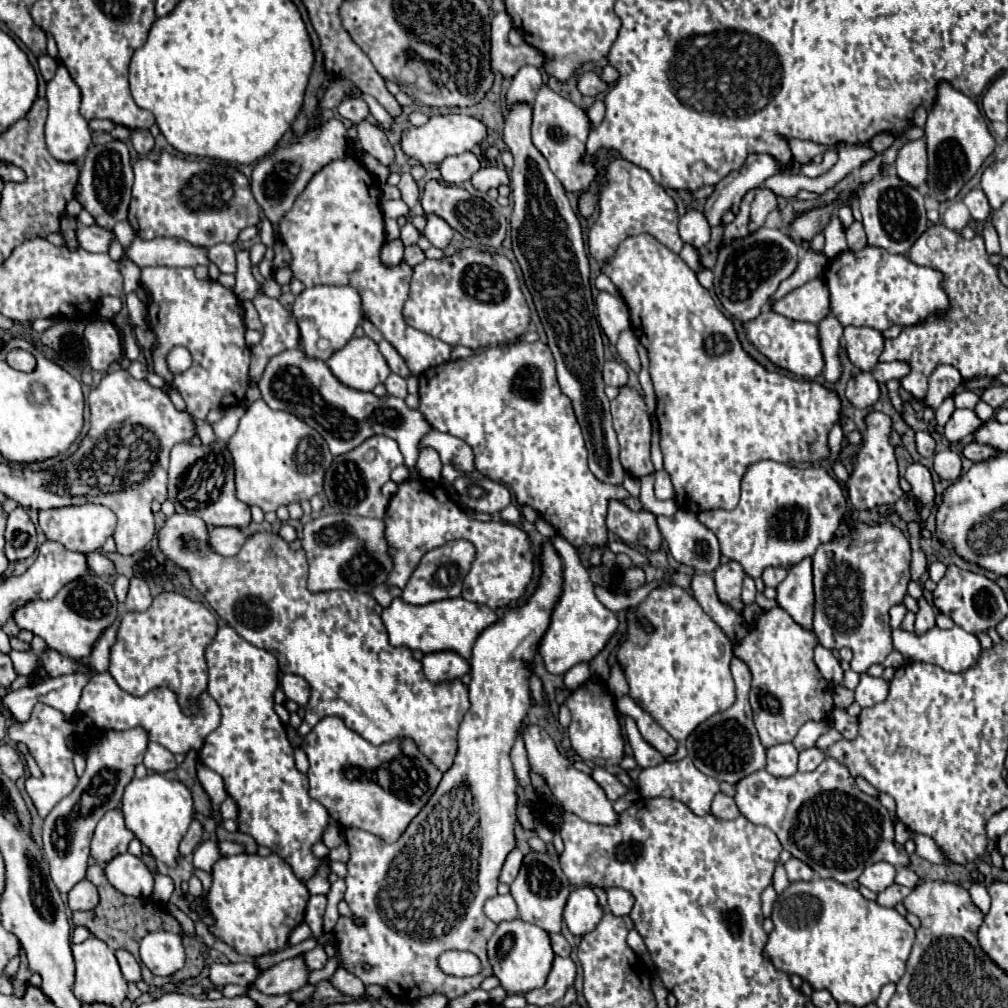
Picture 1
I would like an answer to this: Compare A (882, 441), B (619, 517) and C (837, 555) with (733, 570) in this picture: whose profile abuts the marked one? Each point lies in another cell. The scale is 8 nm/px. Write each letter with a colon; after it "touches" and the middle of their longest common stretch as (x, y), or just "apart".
A: apart
B: apart
C: apart

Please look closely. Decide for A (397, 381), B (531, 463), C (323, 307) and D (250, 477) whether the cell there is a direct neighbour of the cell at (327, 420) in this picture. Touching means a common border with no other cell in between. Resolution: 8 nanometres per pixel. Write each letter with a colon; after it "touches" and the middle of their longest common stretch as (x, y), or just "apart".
A: touches (395, 396)
B: touches (424, 418)
C: touches (312, 355)
D: touches (303, 421)

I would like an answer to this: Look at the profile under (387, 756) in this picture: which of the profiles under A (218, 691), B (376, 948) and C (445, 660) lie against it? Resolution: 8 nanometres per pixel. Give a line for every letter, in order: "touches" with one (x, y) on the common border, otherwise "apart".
A: touches (316, 799)
B: touches (407, 824)
C: apart

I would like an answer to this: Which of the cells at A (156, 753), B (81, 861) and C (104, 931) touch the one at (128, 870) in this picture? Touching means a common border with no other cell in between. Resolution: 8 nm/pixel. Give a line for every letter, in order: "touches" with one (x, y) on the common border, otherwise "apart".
A: apart
B: apart
C: touches (113, 885)

